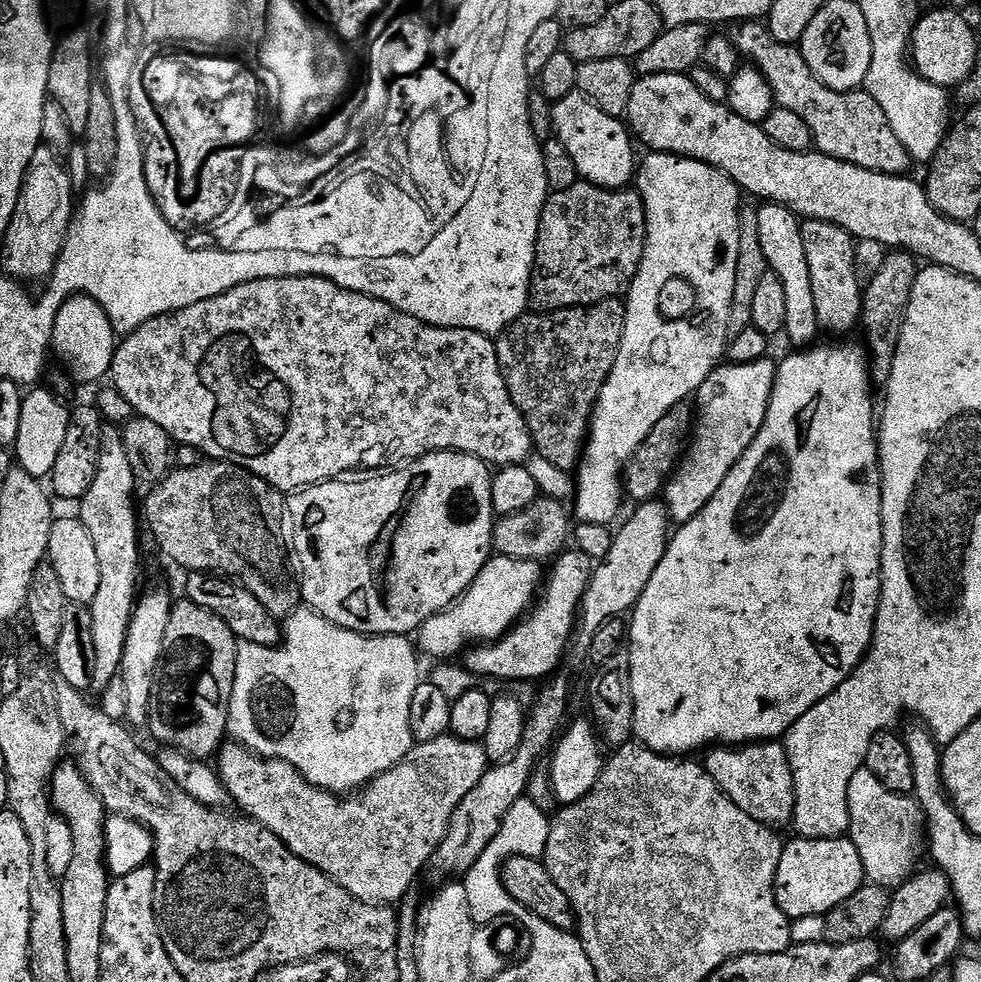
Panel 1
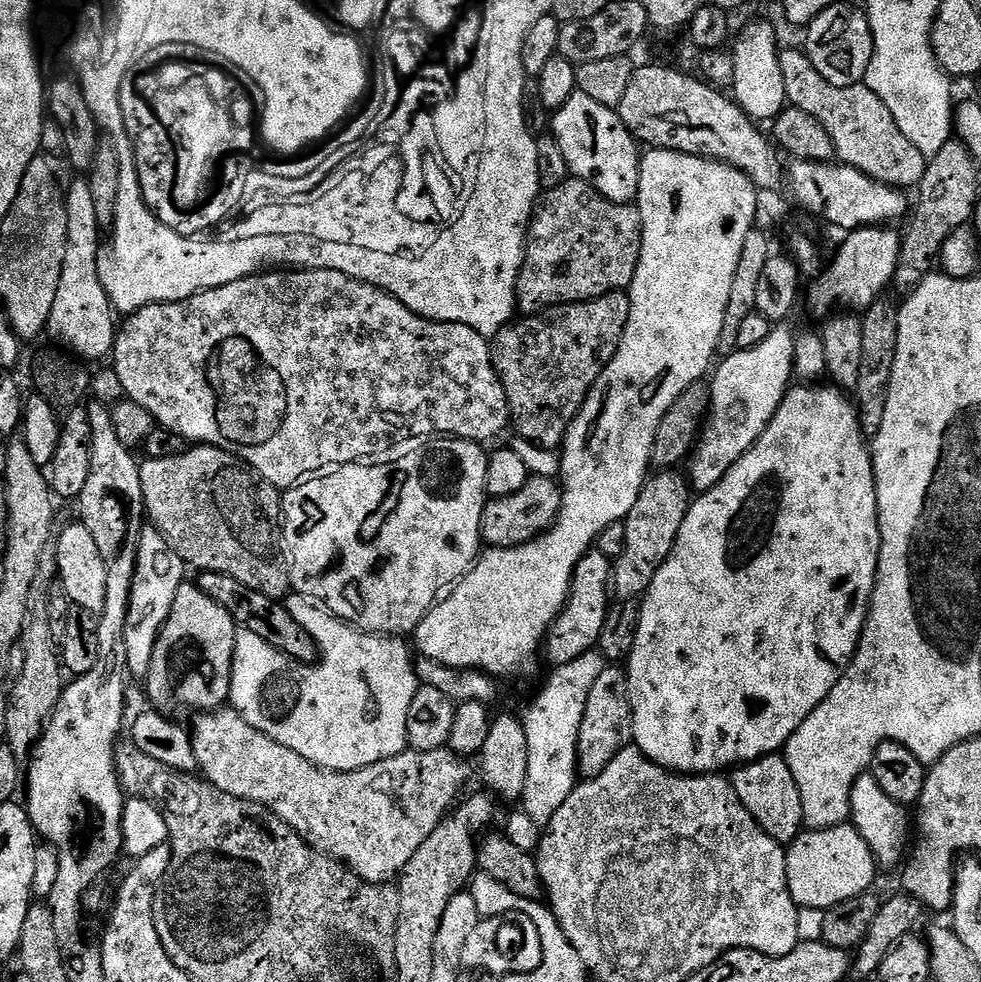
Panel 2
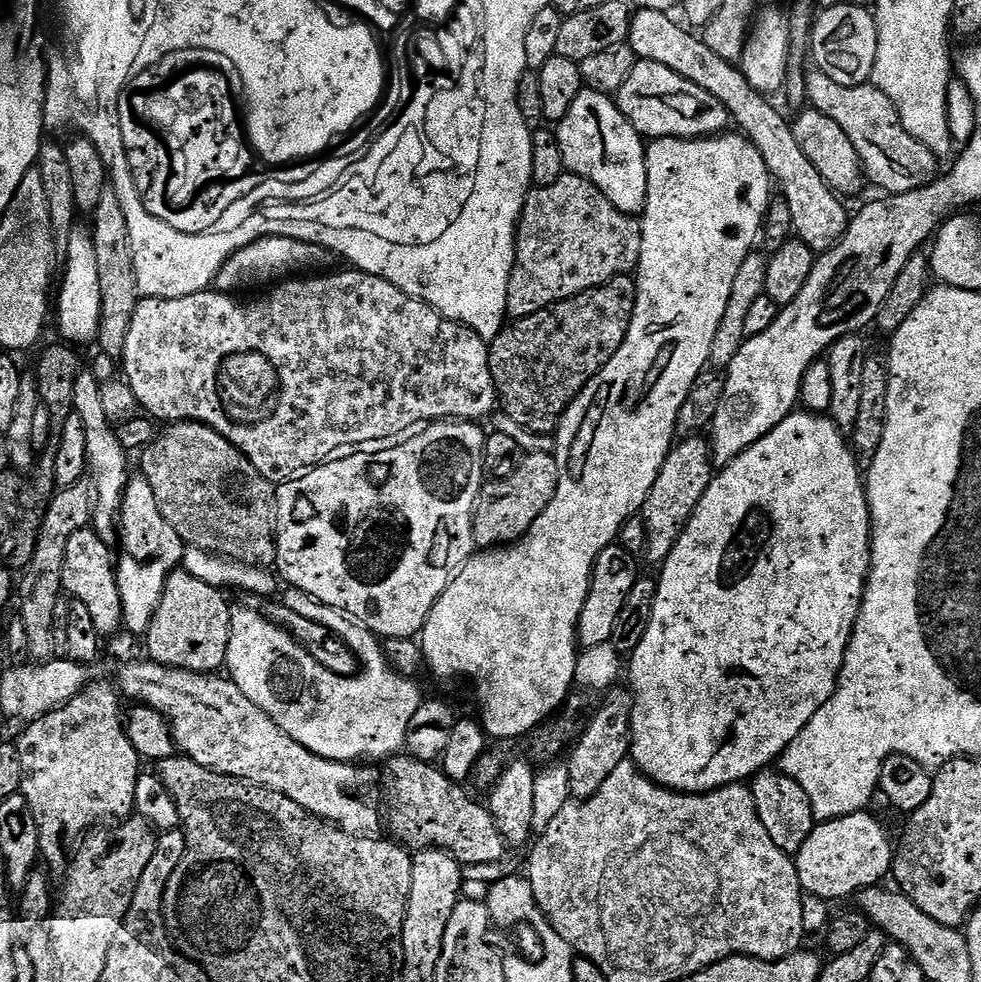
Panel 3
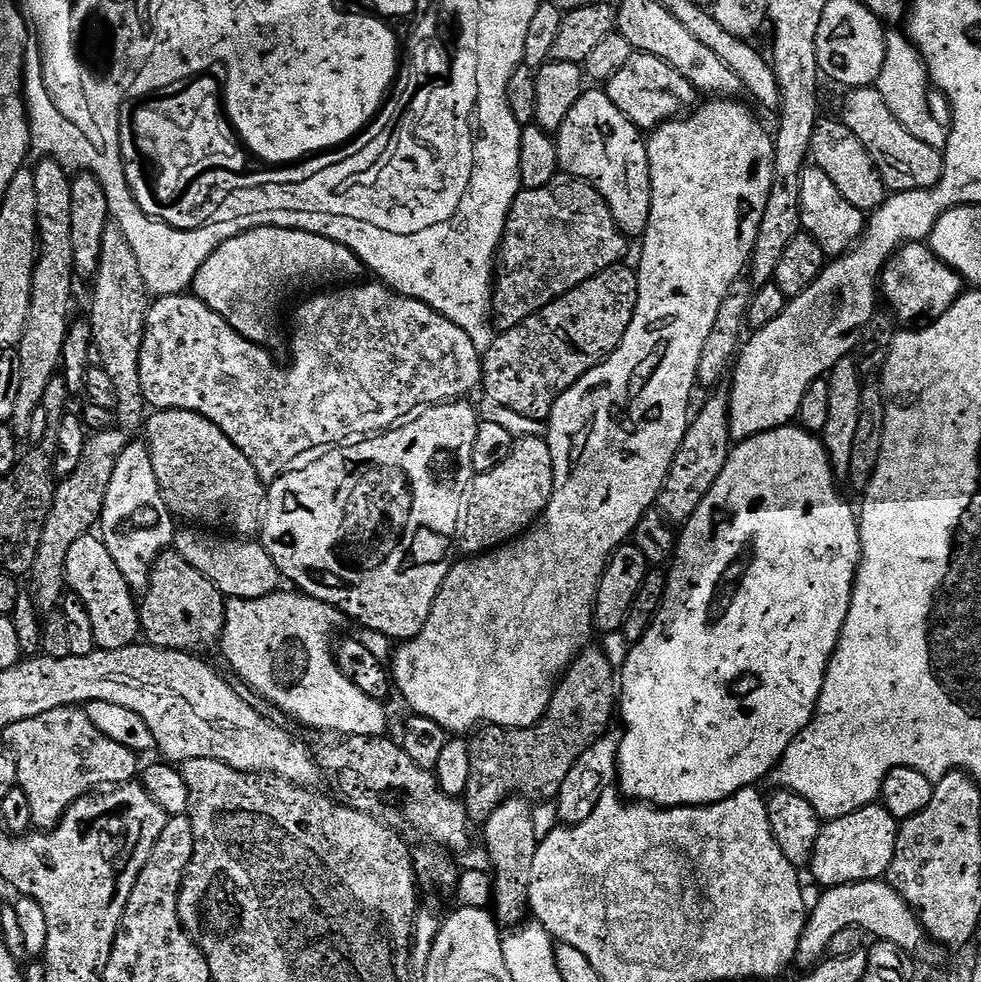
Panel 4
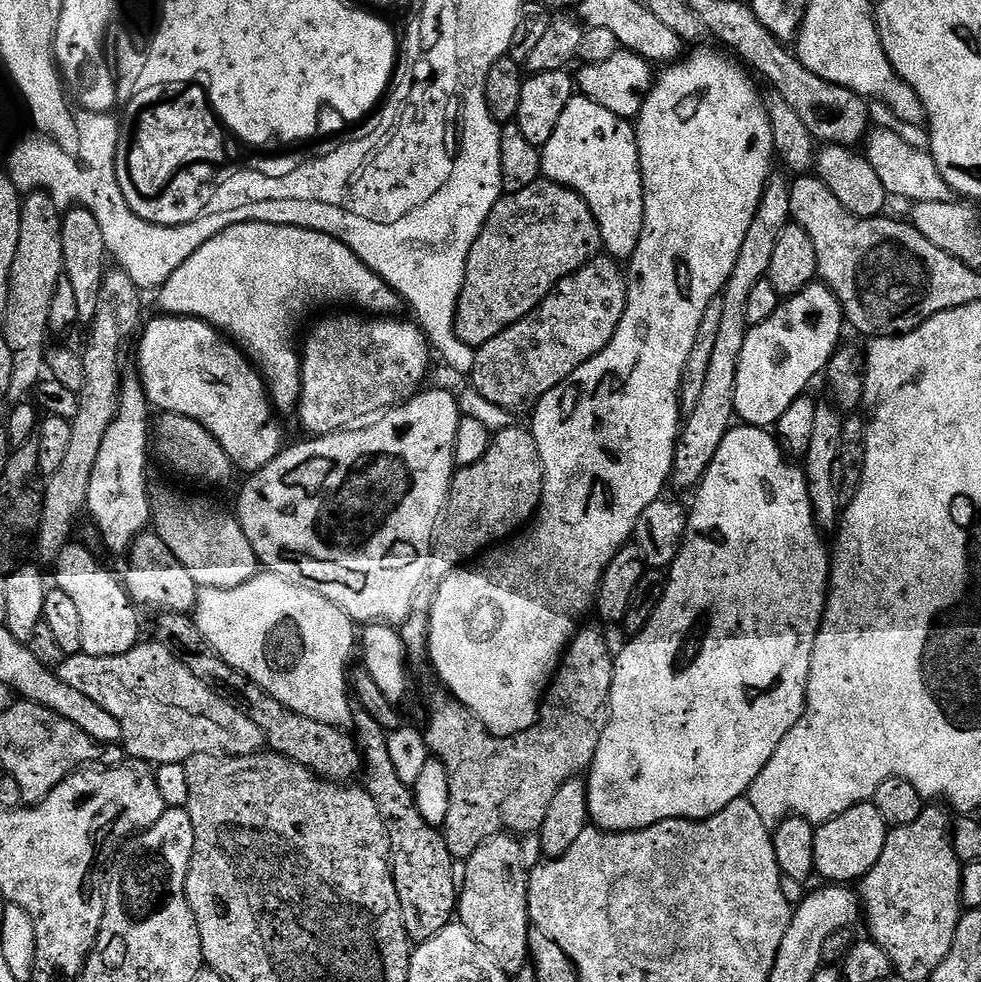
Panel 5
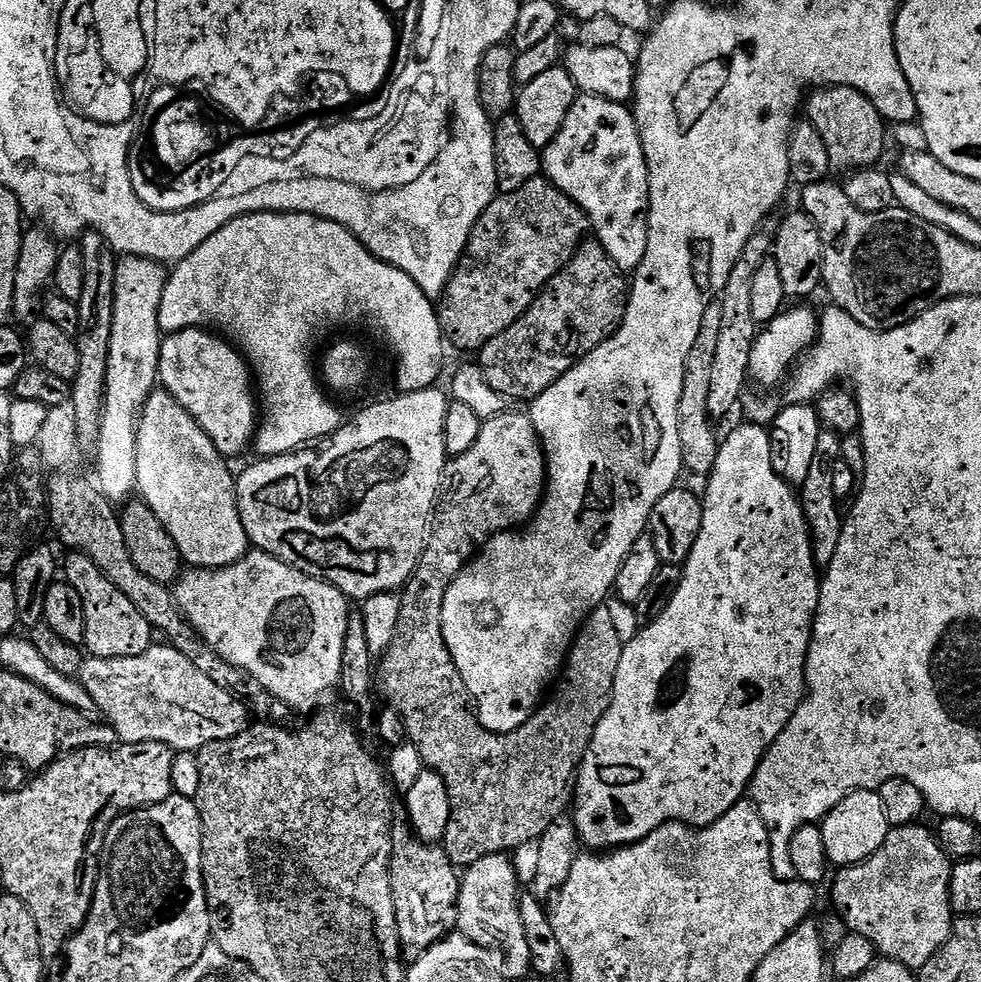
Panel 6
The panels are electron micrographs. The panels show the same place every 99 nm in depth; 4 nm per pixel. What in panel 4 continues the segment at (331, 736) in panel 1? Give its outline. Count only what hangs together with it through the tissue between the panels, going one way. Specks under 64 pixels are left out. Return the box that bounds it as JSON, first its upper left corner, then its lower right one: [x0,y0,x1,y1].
[218,590,387,738]

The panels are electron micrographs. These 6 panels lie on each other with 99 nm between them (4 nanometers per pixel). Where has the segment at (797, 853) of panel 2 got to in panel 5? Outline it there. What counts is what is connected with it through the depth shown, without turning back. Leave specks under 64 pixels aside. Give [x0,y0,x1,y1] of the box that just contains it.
[816,803,890,882]

